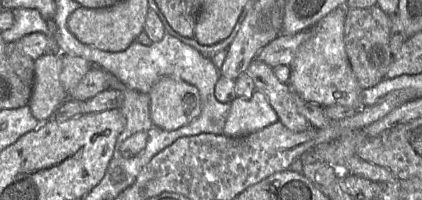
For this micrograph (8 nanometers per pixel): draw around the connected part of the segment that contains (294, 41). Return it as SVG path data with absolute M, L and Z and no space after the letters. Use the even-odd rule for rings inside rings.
M312 28L293 35L280 34L263 47L256 59L274 68L278 65L290 65L298 47L312 35Z

